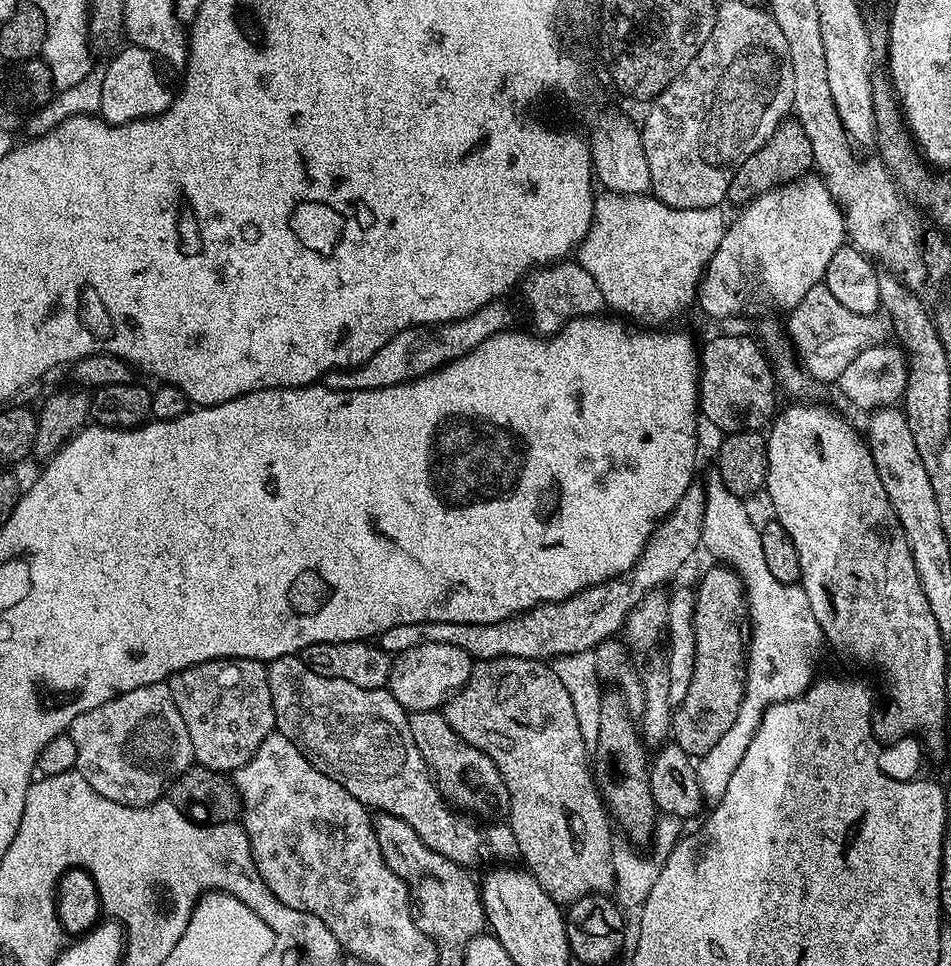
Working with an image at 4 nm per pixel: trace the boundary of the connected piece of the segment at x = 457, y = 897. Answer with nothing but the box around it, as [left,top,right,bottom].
[374,812,486,949]

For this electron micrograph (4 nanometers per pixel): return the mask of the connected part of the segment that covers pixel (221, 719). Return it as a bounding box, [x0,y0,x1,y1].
[166,660,276,774]

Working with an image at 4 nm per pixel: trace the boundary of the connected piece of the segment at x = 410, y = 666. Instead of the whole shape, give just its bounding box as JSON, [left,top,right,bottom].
[386,643,473,713]

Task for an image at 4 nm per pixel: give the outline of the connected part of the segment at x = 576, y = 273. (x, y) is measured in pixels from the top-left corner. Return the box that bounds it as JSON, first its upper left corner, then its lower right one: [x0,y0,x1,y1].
[524,262,606,334]

